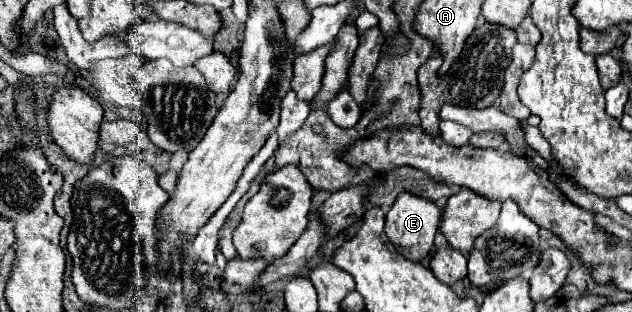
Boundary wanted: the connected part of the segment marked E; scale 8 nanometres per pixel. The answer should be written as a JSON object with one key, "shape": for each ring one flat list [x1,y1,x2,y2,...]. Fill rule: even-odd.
{"shape":[[401,192,395,204,391,206,391,210,387,212,385,234,391,240,391,244,395,246,395,250,401,252,407,260,421,262,433,246,433,238,435,238,435,232,439,230,439,222,441,222,441,208,435,202,413,196,409,192]]}

